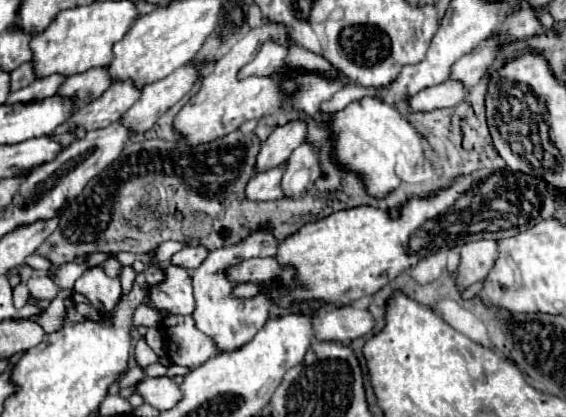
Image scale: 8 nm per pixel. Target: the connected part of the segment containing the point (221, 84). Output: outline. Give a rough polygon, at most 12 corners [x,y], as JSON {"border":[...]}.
{"border":[[285,24],[251,28],[175,116],[203,144],[287,104],[279,76],[237,76],[269,40],[293,72],[339,76]]}

